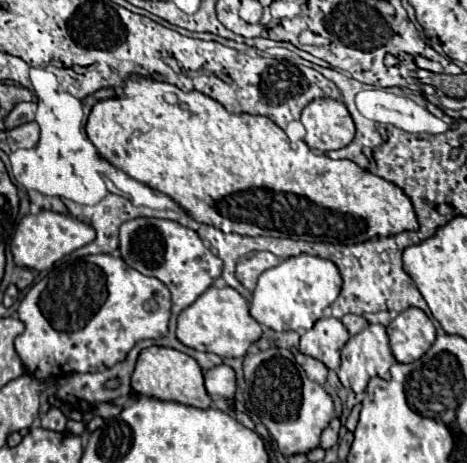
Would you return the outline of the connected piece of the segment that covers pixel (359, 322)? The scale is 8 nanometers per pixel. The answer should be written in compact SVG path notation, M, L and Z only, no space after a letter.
M346 314L346 316L342 318L342 324L348 328L348 332L350 332L352 336L358 334L358 332L362 332L362 330L368 326L366 318L364 318L364 316L358 316L358 314Z

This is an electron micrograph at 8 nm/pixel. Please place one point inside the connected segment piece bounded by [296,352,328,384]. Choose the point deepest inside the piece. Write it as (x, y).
(316, 370)

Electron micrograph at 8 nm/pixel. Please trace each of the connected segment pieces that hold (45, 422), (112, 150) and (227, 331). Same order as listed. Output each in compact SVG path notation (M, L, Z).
M50 408L48 414L42 416L42 426L44 428L52 428L54 432L64 432L66 430L66 416L60 408Z
M132 74L124 80L120 96L98 100L92 106L86 134L98 154L112 166L170 196L196 222L216 226L222 232L358 244L372 236L392 236L396 232L416 230L412 202L396 188L396 184L362 170L350 160L332 160L324 154L316 154L306 142L292 146L286 132L270 118L230 114L214 98L196 90L182 92L174 84Z
M210 286L194 304L180 312L176 336L182 344L200 352L212 352L222 358L242 358L250 344L262 336L262 326L250 316L248 302L238 290L230 286Z

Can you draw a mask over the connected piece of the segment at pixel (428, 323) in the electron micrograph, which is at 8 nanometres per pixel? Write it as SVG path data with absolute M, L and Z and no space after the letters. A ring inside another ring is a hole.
M406 308L388 324L390 348L398 362L414 362L436 340L436 328L432 320L420 308Z

